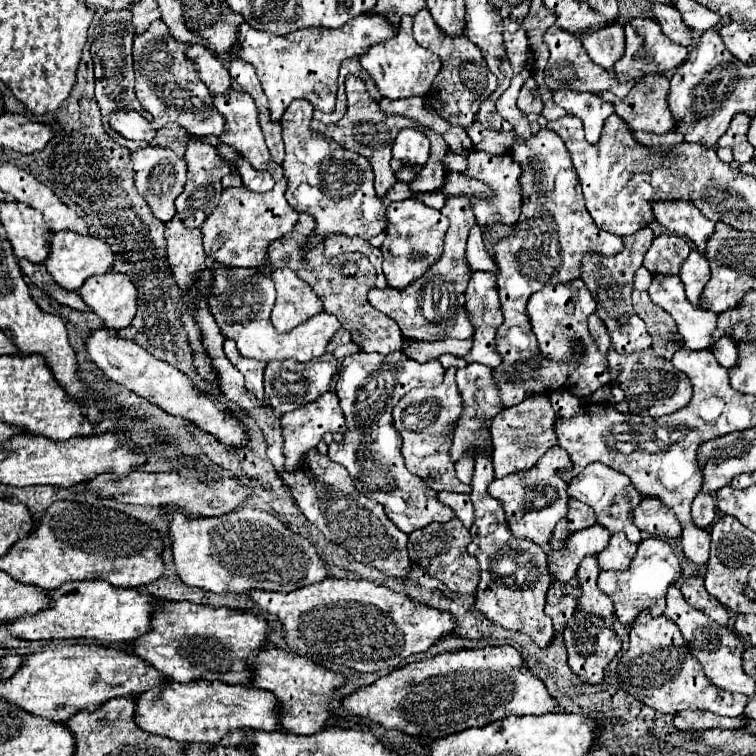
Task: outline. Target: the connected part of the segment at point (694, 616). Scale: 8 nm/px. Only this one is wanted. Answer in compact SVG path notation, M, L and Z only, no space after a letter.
M673 584L667 592L667 608L663 614L679 626L691 654L701 662L707 678L715 686L719 686L723 690L731 690L731 692L741 692L749 698L755 694L755 680L751 676L747 676L743 670L743 652L745 652L743 640L729 626L719 626L715 620L711 620L701 610L689 606L677 584Z

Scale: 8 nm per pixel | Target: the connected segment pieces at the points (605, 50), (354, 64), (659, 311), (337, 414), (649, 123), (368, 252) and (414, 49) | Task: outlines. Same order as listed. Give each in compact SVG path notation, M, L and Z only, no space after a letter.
M613 24L603 30L597 30L593 34L581 34L581 42L591 56L591 60L605 70L613 72L613 64L623 56L625 52L625 38L623 38L623 26Z
M347 58L347 60L343 60L341 62L341 68L339 68L339 100L343 100L345 102L345 90L343 90L343 84L345 84L345 76L347 74L357 74L357 76L361 76L363 78L363 74L367 74L361 66L359 66L359 58Z
M633 290L633 308L653 338L653 352L665 360L671 360L671 356L683 346L683 338L679 338L675 320L663 308L651 304L647 292Z
M325 392L323 396L319 396L315 402L309 402L307 406L301 406L293 412L287 412L281 416L281 426L283 426L283 438L285 438L285 468L289 472L301 468L299 460L307 454L307 450L311 450L313 446L317 446L317 442L323 438L323 434L331 432L331 434L343 434L345 432L345 418L339 406L339 398L333 392Z
M647 74L623 100L611 92L603 92L601 98L615 106L615 114L623 118L631 130L665 134L675 128L673 114L667 106L667 90L669 80L665 76Z
M341 234L341 236L329 236L327 240L325 240L325 256L327 258L333 258L333 256L339 256L339 254L343 254L343 252L361 252L361 254L365 254L367 258L381 258L381 250L379 248L373 248L367 240L363 240L363 238L359 238L359 236L353 236L353 238L349 238L349 236L345 236L345 234Z
M403 16L401 30L395 38L371 46L371 50L367 50L367 54L361 56L361 66L369 72L379 92L387 98L427 96L427 92L431 90L431 82L441 68L439 58L415 42L411 28L413 28L413 20L409 16Z

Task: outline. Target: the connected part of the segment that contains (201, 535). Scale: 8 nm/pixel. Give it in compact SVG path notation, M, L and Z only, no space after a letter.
M241 508L215 518L191 518L183 512L173 512L167 520L171 524L177 574L187 586L197 586L215 594L243 594L251 590L289 592L331 576L315 546L265 510Z

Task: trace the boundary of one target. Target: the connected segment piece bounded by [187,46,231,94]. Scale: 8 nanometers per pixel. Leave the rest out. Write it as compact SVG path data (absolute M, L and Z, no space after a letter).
M191 46L187 50L187 60L193 62L199 80L203 80L211 94L223 94L225 90L231 88L229 70L219 60L215 60L215 56L203 46Z

